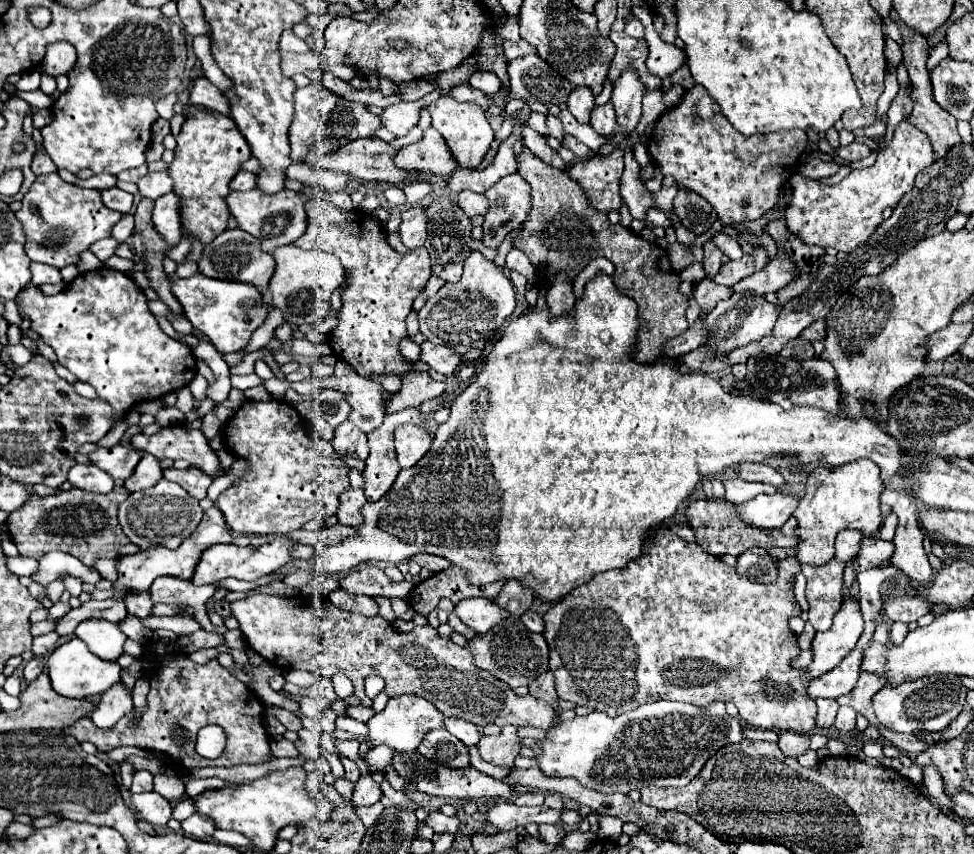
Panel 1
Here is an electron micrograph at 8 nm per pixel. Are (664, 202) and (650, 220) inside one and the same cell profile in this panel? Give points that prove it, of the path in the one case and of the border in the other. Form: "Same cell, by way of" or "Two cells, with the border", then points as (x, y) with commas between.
Two cells, with the border (655, 208), (665, 213), (665, 216), (671, 221), (671, 226)

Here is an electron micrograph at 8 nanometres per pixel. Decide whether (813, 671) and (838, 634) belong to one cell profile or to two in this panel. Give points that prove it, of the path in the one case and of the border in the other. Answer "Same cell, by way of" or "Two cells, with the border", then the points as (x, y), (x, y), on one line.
Same cell, by way of (823, 651)

